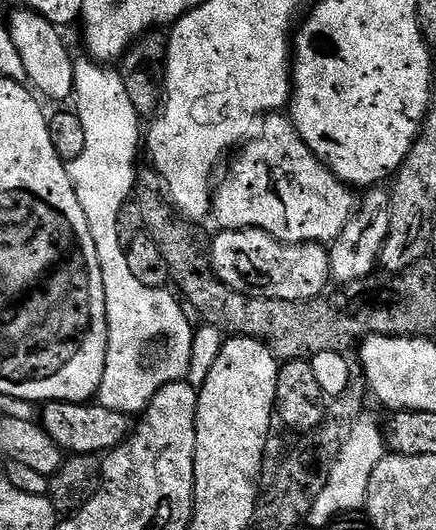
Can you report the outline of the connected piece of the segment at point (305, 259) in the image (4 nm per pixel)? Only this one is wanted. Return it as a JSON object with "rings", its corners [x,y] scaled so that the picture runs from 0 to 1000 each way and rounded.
{"rings":[[[505,432],[500,440],[479,457],[484,506],[528,547],[553,551],[573,562],[697,570],[734,560],[752,545],[759,532],[759,481],[748,462],[727,457],[647,457],[603,434]]]}

